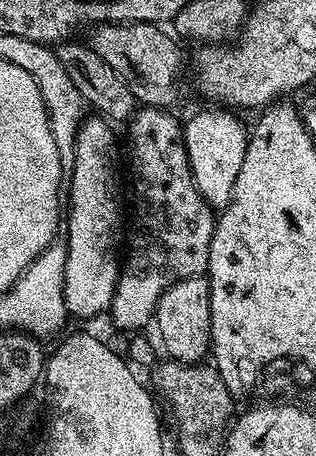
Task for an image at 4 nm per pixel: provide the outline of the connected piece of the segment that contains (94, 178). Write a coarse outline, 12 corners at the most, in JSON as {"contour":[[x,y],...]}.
{"contour":[[79,126],[65,208],[68,313],[110,309],[121,263],[115,136]]}

